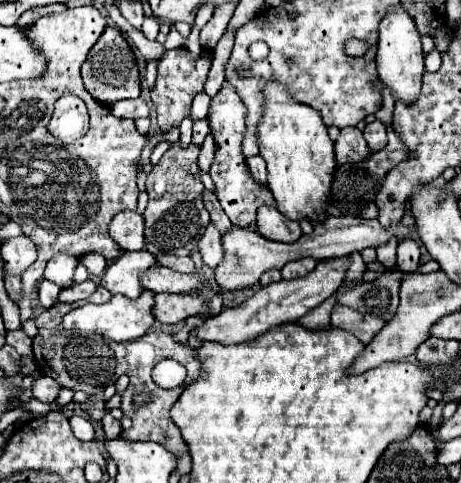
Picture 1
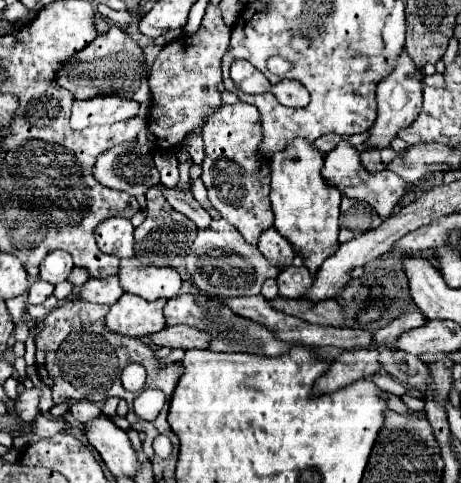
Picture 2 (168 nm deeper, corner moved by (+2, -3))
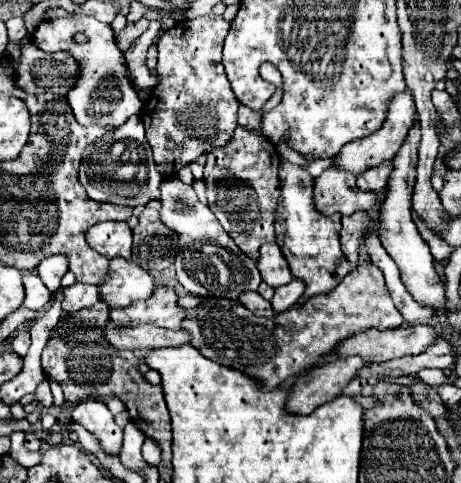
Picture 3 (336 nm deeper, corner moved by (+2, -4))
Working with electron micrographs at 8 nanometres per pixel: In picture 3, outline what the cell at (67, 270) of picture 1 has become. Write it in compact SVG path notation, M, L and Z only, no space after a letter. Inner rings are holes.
M64 255L46 257L38 265L38 275L50 293L56 293L56 289L60 289L60 279L64 277L66 271L68 271L68 263L66 263Z

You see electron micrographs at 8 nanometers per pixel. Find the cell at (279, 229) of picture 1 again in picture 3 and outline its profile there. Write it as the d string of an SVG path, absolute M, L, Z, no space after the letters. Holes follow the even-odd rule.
M264 243L260 247L258 271L262 275L262 281L270 283L270 287L274 287L274 289L292 281L290 267L288 267L288 263L276 243Z

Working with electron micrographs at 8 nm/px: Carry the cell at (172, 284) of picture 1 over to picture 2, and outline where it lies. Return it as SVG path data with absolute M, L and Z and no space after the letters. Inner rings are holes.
M136 258L122 260L118 274L126 292L146 300L176 298L182 288L182 278L174 268L142 266Z

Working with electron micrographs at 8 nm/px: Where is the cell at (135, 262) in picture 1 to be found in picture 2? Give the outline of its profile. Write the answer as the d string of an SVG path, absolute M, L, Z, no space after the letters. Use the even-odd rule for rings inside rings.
M118 274L110 276L110 278L90 278L82 290L80 290L80 298L88 300L88 302L98 302L98 304L114 304L120 300L120 296L124 294L122 286L120 286L120 278Z

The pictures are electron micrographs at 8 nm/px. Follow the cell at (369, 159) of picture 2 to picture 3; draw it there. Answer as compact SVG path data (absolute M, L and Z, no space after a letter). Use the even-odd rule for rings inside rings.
M386 161L380 167L372 167L368 171L364 171L362 175L358 175L356 179L356 187L360 191L382 191L388 183L388 175L392 171L392 163Z

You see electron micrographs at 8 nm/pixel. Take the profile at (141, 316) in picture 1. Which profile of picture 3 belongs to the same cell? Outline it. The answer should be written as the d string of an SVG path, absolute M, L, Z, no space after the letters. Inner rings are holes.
M156 287L152 297L146 301L132 303L130 307L120 309L120 313L110 311L110 321L122 325L138 325L138 323L154 323L166 329L180 329L186 311L178 305L178 295L172 287Z

